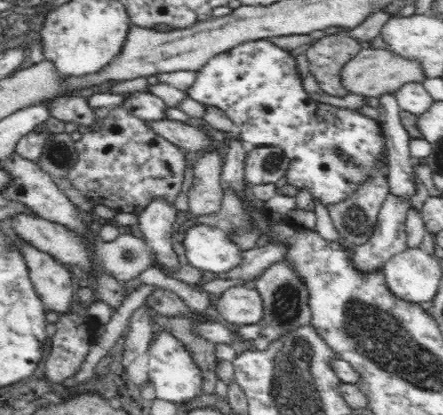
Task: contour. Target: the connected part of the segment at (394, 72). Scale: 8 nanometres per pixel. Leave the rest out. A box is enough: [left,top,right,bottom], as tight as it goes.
[342,49,425,97]

